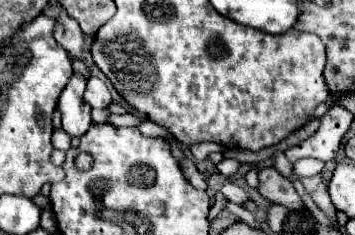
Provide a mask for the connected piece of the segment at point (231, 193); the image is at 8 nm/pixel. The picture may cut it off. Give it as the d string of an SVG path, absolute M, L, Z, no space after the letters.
M225 182L225 186L221 188L221 192L223 192L223 196L229 200L229 202L235 202L235 204L239 204L239 206L243 206L247 200L249 200L249 194L241 188L241 186L237 186L235 182Z

